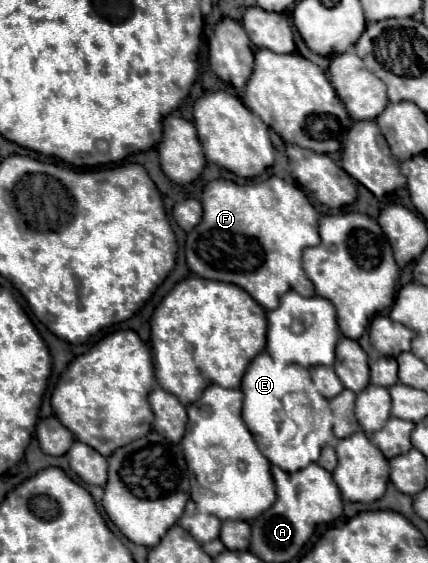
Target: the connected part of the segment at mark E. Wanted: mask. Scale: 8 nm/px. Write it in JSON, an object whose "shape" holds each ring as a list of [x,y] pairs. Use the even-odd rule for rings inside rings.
{"shape":[[[260,352],[246,368],[240,390],[244,392],[244,422],[256,436],[264,456],[268,456],[274,466],[284,468],[284,472],[298,472],[300,468],[306,468],[318,460],[318,454],[324,446],[332,446],[336,442],[334,434],[330,434],[330,420],[326,418],[326,430],[316,436],[316,446],[308,444],[306,436],[298,436],[298,424],[284,408],[284,396],[290,392],[308,392],[308,396],[318,396],[306,368],[300,368],[298,364],[276,364],[266,352]]]}

